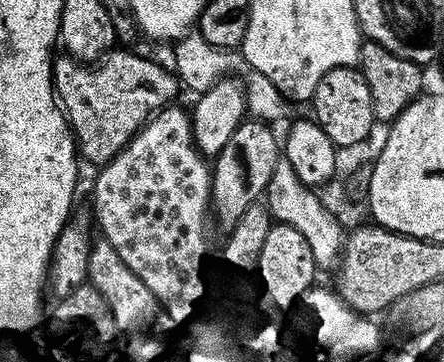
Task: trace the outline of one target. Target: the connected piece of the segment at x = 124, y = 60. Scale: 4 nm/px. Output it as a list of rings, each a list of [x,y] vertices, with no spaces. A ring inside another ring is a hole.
[[[126,48],[116,49],[116,53],[108,52],[98,63],[80,63],[70,55],[56,56],[53,61],[55,95],[67,124],[71,126],[78,156],[94,167],[102,167],[112,161],[160,109],[170,106],[174,102],[171,100],[175,97],[175,85],[177,87],[174,72],[166,73],[157,62],[147,57],[138,57],[135,53],[127,53],[131,51]]]

